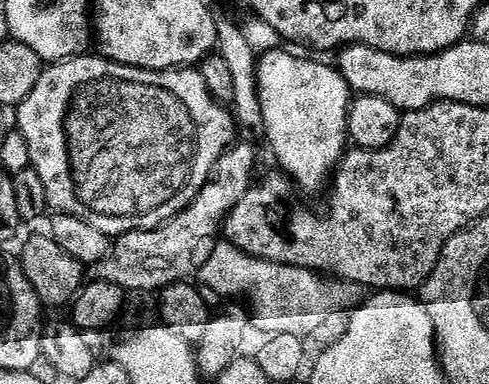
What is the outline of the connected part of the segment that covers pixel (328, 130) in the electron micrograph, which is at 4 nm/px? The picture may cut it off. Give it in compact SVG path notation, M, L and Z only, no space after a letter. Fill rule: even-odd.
M279 48L263 53L258 59L258 91L266 129L264 138L270 141L283 166L279 167L299 191L307 195L325 191L348 150L346 129L352 91L342 73L333 65L325 66Z

